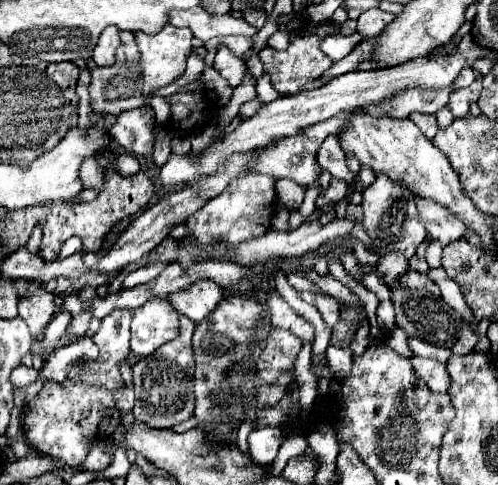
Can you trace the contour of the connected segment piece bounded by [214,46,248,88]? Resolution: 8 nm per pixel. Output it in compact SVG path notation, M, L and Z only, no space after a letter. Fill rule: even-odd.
M226 46L218 50L214 60L214 70L230 84L230 88L240 86L244 82L244 74L248 72L246 64L240 58L236 58Z

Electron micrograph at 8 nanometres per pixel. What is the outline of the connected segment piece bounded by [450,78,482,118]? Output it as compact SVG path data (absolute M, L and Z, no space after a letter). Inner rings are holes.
M476 78L468 88L460 88L450 96L450 108L456 118L462 118L468 114L468 108L472 102L478 100L480 90L482 90L482 80Z

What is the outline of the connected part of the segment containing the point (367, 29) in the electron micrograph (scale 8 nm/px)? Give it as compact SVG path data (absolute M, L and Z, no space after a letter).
M372 8L368 12L364 12L360 18L358 18L358 26L356 26L356 32L362 36L362 40L370 40L370 38L376 38L382 28L392 22L394 16L392 14L386 14L382 12L380 8Z

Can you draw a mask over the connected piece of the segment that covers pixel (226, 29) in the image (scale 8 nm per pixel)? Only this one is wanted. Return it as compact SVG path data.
M190 8L184 12L174 10L174 12L170 12L170 24L178 26L178 28L182 28L182 26L190 28L194 32L194 38L198 38L202 42L208 42L210 38L230 36L230 34L254 38L258 32L244 18L232 18L230 14L216 16L216 14L208 14L204 8Z

